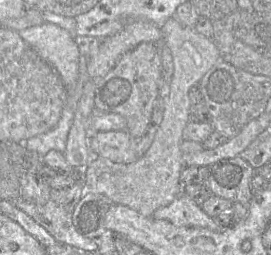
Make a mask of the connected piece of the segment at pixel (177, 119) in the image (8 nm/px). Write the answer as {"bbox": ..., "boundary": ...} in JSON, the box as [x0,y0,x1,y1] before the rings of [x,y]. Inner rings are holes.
{"bbox":[83,17,221,217],"boundary":[[[170,17],[161,29],[163,43],[172,52],[174,72],[170,85],[164,90],[164,115],[151,146],[133,163],[117,163],[104,157],[92,156],[90,163],[83,169],[83,181],[87,191],[103,194],[113,203],[128,206],[146,217],[152,217],[157,209],[169,205],[183,193],[184,185],[180,181],[180,175],[187,165],[184,162],[181,143],[184,140],[184,128],[191,120],[189,91],[192,87],[198,86],[202,77],[221,60],[220,52],[212,38],[205,37],[197,32],[195,28],[182,25],[174,17]]]}

